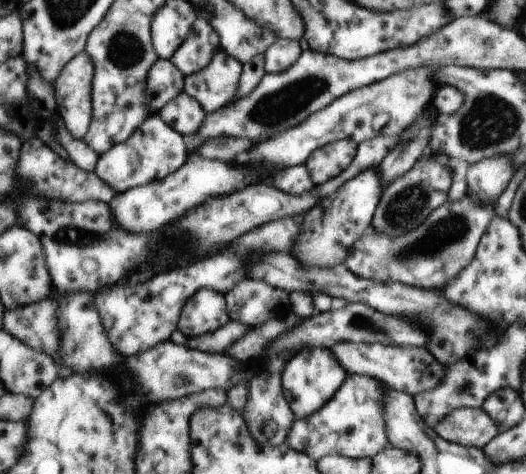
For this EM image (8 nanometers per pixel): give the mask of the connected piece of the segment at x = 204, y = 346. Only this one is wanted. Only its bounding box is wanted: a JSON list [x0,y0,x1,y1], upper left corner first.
[172,322,250,354]

